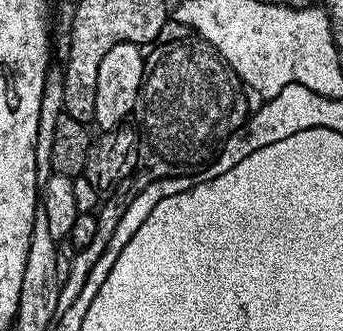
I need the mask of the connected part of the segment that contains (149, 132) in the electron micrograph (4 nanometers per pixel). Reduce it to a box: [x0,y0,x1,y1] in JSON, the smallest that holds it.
[139,39,251,177]

